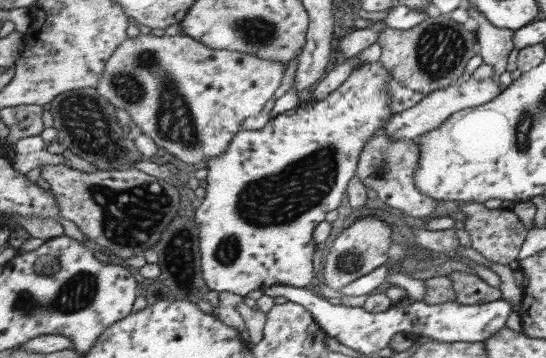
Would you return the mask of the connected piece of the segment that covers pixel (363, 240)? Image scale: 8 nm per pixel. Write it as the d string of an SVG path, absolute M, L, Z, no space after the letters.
M376 217L358 218L352 225L341 231L329 249L323 268L324 283L340 291L353 281L384 266L390 259L388 257L390 247L392 247L392 227L388 223Z

